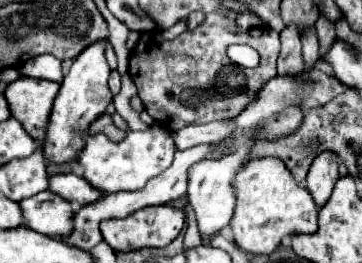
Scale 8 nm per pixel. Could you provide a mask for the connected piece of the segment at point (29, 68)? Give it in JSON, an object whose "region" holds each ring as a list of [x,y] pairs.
{"region":[[[41,55],[41,57],[35,57],[35,59],[27,61],[27,63],[21,67],[21,75],[23,75],[23,77],[57,81],[57,83],[63,81],[61,61],[57,61],[53,55]]]}

